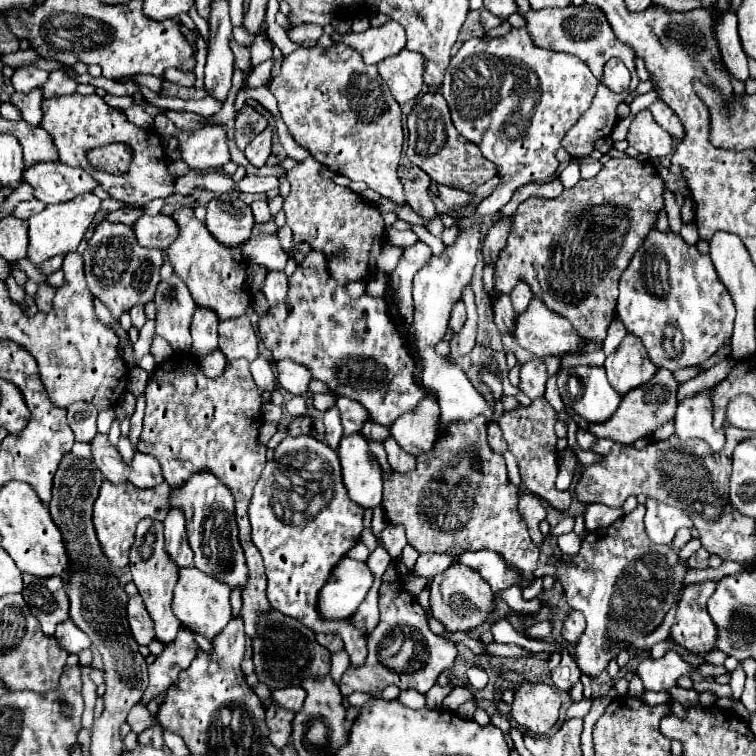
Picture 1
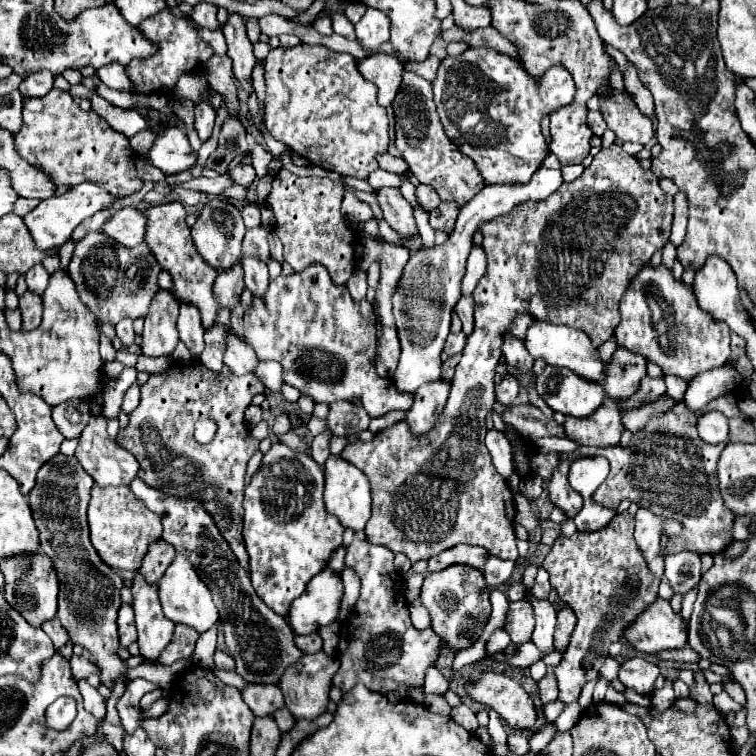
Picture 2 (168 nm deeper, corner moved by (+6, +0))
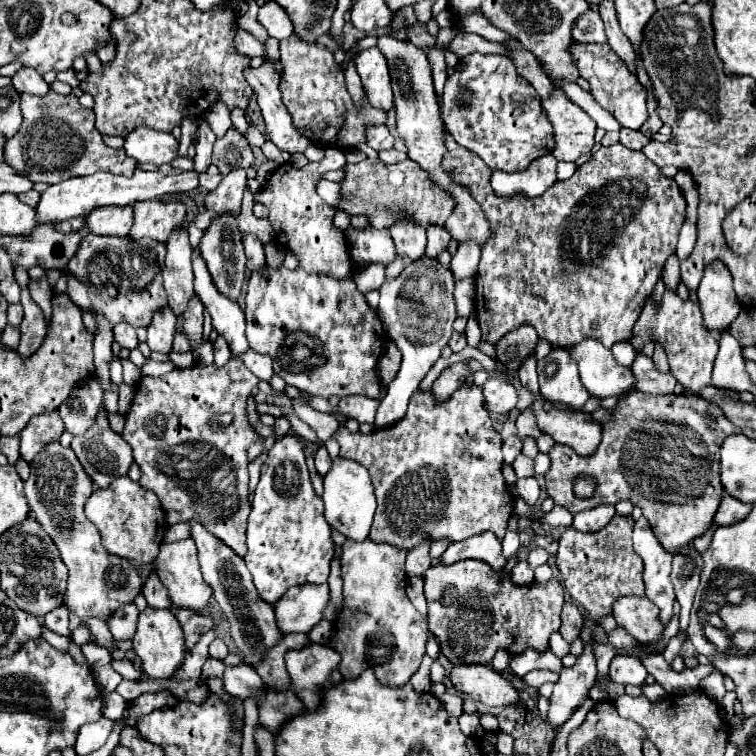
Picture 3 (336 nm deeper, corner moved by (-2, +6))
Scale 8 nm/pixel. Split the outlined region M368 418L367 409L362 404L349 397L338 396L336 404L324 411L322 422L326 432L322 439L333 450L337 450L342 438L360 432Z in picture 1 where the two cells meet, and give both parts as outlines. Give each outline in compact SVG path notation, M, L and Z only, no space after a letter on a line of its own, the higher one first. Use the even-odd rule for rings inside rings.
M338 396L336 404L340 411L344 436L360 432L363 423L369 418L367 409L364 409L363 405L357 401L344 396Z
M333 404L332 407L327 408L327 411L324 411L324 419L322 420L326 430L322 439L325 440L327 445L333 448L333 450L337 450L339 442L341 442L344 437L342 420L337 404Z

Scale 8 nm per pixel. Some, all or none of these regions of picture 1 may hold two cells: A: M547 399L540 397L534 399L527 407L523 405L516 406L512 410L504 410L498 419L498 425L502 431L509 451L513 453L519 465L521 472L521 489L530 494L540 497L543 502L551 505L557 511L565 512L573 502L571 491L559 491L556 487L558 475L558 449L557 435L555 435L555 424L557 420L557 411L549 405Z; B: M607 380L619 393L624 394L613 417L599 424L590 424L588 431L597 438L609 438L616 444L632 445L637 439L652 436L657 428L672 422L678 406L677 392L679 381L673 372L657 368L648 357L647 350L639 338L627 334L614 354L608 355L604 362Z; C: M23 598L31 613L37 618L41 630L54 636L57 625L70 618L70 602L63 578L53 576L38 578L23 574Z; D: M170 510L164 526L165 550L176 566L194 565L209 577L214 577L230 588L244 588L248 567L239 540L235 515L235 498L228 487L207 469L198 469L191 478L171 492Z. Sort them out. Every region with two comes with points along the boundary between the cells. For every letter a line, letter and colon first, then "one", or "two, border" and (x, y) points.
A: one
B: two, border (658, 368), (650, 379), (624, 394)
C: one
D: two, border (170, 508), (178, 507), (183, 511), (186, 537), (193, 554), (194, 564)

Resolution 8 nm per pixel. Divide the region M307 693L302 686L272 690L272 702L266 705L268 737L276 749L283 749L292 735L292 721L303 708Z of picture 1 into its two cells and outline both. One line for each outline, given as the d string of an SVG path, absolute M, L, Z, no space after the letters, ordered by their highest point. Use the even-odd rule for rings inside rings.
M302 686L285 687L284 689L272 690L272 704L277 704L281 708L290 709L295 714L303 708L307 693Z
M277 704L266 705L268 737L276 749L283 749L291 741L292 721L295 715L290 709L281 708Z

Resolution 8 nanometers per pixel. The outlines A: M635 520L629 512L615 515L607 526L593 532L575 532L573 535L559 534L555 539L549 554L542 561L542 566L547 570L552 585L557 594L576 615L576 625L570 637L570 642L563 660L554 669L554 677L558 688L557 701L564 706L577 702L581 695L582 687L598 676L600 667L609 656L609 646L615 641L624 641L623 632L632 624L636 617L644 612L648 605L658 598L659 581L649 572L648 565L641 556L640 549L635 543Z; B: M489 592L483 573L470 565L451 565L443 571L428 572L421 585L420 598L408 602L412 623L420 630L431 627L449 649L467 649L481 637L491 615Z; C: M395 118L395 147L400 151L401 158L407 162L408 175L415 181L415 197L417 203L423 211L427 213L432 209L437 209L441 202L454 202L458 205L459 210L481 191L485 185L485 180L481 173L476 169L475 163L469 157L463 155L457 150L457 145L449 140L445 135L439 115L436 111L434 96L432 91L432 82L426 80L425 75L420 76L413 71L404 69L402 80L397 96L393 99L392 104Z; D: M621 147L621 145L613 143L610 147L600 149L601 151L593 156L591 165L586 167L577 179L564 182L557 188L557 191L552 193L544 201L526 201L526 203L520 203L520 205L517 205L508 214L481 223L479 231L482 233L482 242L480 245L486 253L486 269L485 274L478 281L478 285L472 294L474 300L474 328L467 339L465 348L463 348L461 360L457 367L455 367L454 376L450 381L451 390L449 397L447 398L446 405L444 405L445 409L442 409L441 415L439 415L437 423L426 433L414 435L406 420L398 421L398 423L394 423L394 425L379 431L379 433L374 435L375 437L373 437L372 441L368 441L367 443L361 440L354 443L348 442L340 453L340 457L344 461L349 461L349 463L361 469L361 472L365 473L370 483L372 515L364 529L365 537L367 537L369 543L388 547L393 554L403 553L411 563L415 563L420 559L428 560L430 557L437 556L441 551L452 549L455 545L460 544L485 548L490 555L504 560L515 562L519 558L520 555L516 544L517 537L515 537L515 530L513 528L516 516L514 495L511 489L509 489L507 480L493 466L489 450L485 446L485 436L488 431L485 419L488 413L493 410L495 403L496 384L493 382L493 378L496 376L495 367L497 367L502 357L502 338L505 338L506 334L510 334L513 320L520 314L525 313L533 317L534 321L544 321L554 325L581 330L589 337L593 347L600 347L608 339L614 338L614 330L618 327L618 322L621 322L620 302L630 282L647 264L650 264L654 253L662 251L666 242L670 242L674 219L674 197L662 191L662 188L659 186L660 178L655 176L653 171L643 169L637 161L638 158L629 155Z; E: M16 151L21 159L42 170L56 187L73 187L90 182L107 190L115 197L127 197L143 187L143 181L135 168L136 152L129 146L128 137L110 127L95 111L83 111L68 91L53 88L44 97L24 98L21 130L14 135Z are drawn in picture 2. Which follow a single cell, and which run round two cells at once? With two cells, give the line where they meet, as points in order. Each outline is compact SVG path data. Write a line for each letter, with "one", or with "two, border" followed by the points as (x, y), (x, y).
A: one
B: two, border (420, 598), (422, 605), (429, 615), (430, 626)
C: two, border (416, 183), (428, 184), (442, 201)
D: one
E: one

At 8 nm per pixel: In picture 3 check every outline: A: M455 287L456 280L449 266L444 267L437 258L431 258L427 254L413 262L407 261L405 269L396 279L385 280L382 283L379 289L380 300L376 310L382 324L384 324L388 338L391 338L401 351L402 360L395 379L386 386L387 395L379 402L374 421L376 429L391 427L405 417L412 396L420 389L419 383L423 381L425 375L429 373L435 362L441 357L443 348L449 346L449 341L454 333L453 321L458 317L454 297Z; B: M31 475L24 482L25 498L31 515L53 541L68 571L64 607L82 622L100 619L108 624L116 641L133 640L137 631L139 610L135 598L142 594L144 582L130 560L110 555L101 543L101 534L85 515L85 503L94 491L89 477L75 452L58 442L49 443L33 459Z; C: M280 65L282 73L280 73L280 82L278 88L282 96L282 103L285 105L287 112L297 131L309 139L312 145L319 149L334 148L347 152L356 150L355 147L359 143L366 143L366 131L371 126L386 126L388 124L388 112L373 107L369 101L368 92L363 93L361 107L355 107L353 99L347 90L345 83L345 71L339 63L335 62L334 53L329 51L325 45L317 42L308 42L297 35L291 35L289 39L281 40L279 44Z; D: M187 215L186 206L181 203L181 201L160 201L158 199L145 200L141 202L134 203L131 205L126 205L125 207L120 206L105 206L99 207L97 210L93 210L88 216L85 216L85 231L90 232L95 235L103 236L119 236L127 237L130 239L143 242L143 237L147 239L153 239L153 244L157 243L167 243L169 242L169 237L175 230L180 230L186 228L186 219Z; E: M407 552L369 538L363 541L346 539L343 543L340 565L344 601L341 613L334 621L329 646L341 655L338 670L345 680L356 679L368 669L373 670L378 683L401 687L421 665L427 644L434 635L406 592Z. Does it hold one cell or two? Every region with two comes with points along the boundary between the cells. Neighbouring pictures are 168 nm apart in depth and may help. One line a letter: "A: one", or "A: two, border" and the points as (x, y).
A: one
B: two, border (133, 602), (121, 605), (108, 620), (108, 623)
C: one
D: two, border (132, 205), (134, 220), (128, 233), (129, 235)
E: one

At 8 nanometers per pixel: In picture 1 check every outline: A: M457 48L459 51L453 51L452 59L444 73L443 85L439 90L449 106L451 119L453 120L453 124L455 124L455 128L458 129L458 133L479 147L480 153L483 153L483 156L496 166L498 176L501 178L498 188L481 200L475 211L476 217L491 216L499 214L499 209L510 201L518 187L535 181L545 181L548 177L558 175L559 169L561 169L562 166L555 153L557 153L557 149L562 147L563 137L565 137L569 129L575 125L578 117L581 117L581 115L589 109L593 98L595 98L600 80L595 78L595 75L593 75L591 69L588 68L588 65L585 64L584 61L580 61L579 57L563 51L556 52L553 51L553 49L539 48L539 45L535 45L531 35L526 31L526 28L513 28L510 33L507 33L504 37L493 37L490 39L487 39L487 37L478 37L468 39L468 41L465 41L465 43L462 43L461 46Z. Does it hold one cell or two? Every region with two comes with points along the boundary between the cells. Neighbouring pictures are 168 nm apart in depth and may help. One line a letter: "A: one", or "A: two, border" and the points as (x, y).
A: one

